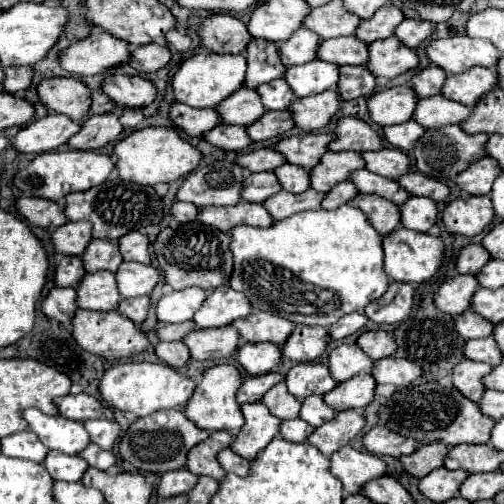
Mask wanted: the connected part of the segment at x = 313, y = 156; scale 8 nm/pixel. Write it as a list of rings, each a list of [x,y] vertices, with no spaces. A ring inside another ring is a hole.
[[[306,133],[284,137],[274,145],[274,151],[282,153],[288,163],[302,165],[302,169],[312,169],[322,153],[326,153],[328,143],[334,139],[334,133]]]

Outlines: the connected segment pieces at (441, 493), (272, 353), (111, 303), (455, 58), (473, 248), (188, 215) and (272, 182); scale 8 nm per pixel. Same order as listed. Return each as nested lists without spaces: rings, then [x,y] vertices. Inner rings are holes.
[[[434,469],[430,475],[422,477],[418,481],[418,489],[424,497],[428,497],[434,503],[444,503],[454,497],[460,483],[468,477],[466,471],[450,471],[450,469]]]
[[[242,343],[234,353],[234,359],[244,373],[262,375],[280,363],[280,349],[272,343]]]
[[[98,271],[86,273],[82,283],[76,287],[76,305],[78,309],[98,309],[98,311],[112,311],[120,303],[120,295],[116,289],[114,273]]]
[[[454,35],[446,39],[432,39],[426,45],[428,59],[450,73],[462,73],[472,65],[494,67],[500,53],[486,39],[470,39],[466,35]]]
[[[466,245],[456,257],[456,273],[476,273],[490,261],[490,255],[482,245]]]
[[[176,201],[176,203],[172,205],[172,209],[170,209],[172,219],[178,221],[178,223],[194,221],[196,213],[198,213],[198,207],[194,207],[194,205],[190,205],[190,203],[180,203],[180,201]]]
[[[272,171],[266,173],[252,173],[244,183],[242,183],[242,199],[250,203],[262,203],[268,197],[276,195],[280,191],[280,183]]]

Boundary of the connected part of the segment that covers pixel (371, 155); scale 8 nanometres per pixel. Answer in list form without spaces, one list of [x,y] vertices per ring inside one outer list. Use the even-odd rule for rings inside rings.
[[[384,147],[380,151],[364,151],[362,159],[368,171],[390,179],[398,179],[402,173],[408,173],[408,165],[410,165],[408,155],[394,147]]]

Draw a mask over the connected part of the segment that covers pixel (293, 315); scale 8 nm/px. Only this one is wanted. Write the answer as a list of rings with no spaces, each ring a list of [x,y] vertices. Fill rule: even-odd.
[[[340,205],[334,211],[302,211],[288,219],[274,221],[270,227],[238,225],[232,231],[230,251],[234,257],[234,273],[228,285],[246,293],[254,309],[272,311],[296,325],[330,327],[342,315],[364,309],[370,301],[384,295],[390,279],[382,269],[382,235],[366,221],[360,209]]]

